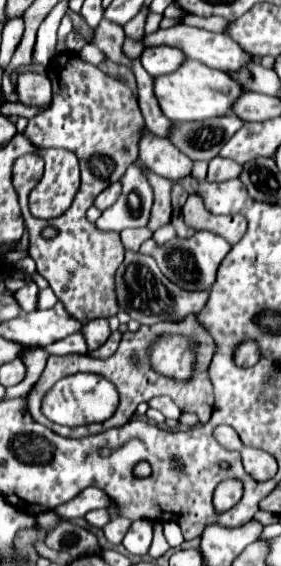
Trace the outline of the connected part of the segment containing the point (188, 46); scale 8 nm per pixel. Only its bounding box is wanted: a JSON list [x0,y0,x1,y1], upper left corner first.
[145,24,251,70]

